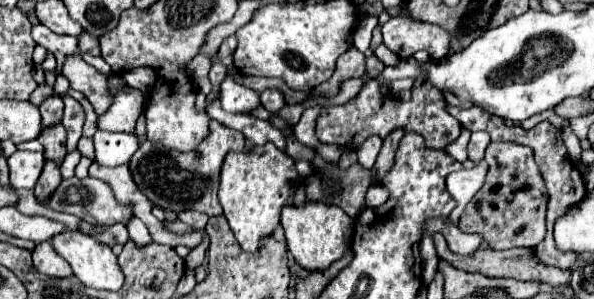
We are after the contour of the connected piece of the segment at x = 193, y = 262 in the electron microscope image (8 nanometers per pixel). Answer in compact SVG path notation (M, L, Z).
M206 234L203 241L197 247L192 249L189 255L185 258L187 270L195 271L196 268L204 262L205 253L209 247L209 244L210 238L208 234Z

